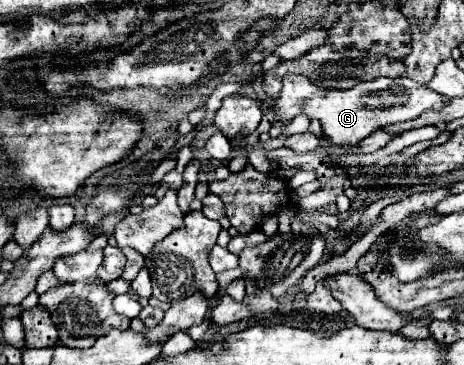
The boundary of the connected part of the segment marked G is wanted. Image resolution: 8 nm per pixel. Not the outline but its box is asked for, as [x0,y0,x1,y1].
[270,74,448,146]

